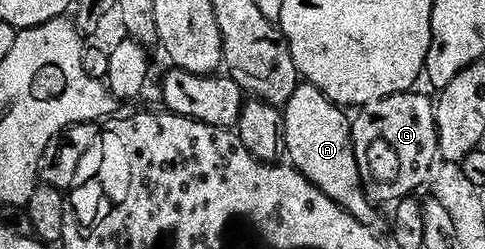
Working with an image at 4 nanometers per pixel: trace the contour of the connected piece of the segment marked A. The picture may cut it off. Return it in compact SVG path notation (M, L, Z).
M301 82L294 90L294 98L283 109L282 144L289 156L291 167L301 172L326 198L338 202L354 218L371 225L377 205L369 200L358 170L352 145L352 120L341 105L335 104L322 90Z

